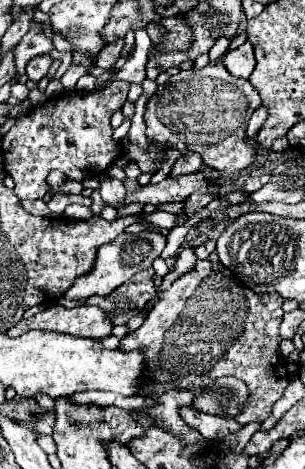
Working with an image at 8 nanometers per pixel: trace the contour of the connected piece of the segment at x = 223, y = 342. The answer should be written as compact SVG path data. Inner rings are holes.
M197 260L193 270L185 272L185 276L177 278L165 290L165 296L151 308L143 326L121 340L121 350L141 350L145 354L147 376L151 376L147 380L153 380L145 384L145 394L159 400L159 406L143 408L141 412L151 414L161 428L171 430L183 442L197 442L201 434L183 422L179 406L191 406L189 402L197 386L221 376L235 376L249 386L251 396L235 420L249 424L269 418L273 404L283 396L289 384L285 360L277 354L283 318L281 304L283 298L279 294L257 294L245 288L219 262ZM171 384L189 390L175 390Z

